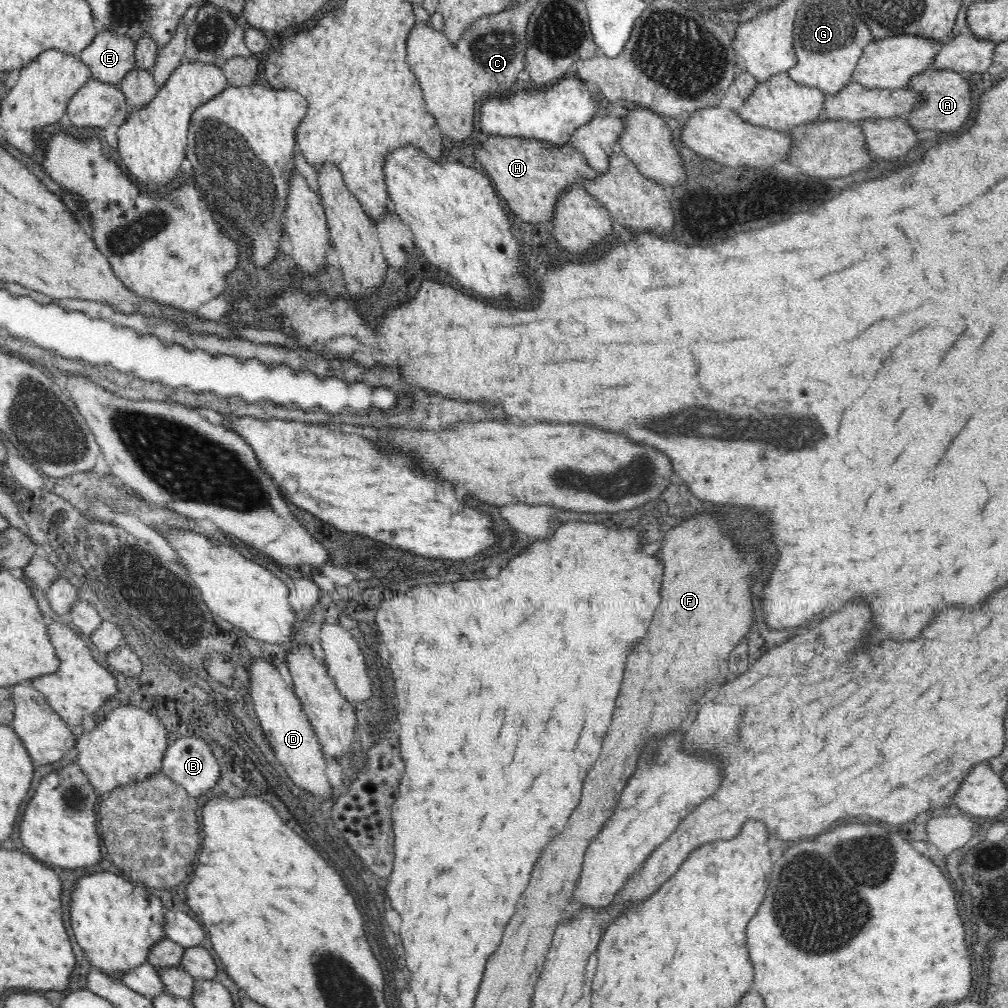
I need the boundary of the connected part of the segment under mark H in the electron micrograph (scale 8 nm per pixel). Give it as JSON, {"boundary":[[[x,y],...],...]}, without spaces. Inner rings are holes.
{"boundary":[[[489,135],[485,143],[474,150],[474,156],[516,217],[524,222],[546,223],[547,226],[554,220],[559,196],[574,186],[582,185],[584,179],[594,180],[598,175],[570,144],[555,148],[548,141]]]}

